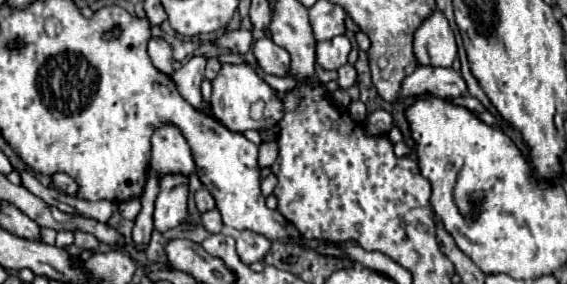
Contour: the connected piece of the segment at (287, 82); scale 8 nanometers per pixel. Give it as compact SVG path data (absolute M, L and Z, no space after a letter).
M259 66L255 67L257 74L267 82L274 90L278 92L285 92L299 84L299 81L289 76L277 77L266 74Z

